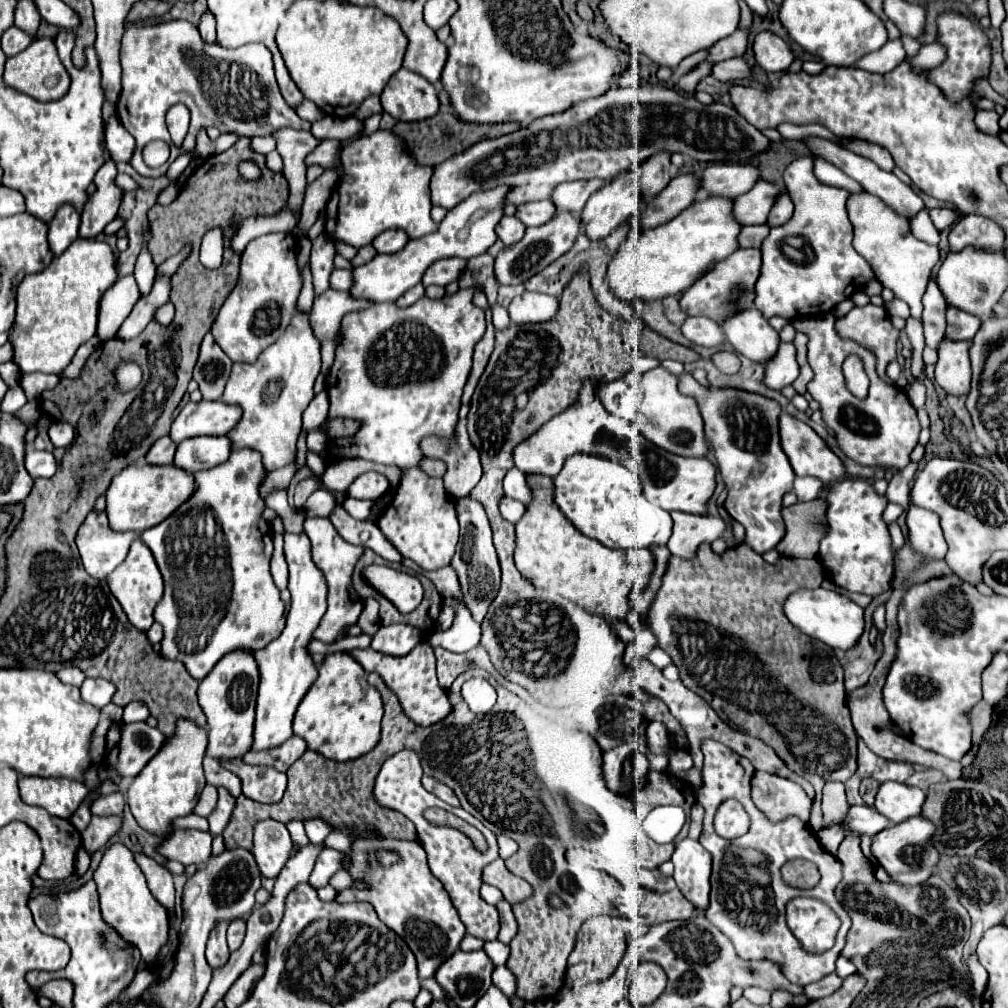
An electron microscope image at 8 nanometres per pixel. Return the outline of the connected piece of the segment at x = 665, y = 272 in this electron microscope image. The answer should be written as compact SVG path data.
M705 197L705 199L693 201L693 205L685 209L685 213L679 213L677 217L673 217L673 221L667 221L665 225L659 225L655 229L633 229L609 261L607 275L605 275L605 283L609 291L623 303L633 303L635 299L659 301L669 295L683 293L703 273L707 273L717 261L729 257L737 249L737 233L741 225L731 215L731 203L733 201L725 197Z

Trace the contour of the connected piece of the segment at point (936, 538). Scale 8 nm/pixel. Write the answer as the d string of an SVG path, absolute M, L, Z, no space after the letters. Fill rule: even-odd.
M911 505L907 511L907 529L911 549L929 559L943 559L947 553L947 543L943 539L939 517L933 511Z

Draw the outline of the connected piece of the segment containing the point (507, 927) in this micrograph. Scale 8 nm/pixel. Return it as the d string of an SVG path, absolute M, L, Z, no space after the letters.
M501 901L497 905L497 909L499 909L499 917L501 917L501 931L499 931L497 939L501 943L509 945L511 939L517 935L517 919L515 919L515 915L511 911L511 905L507 901Z

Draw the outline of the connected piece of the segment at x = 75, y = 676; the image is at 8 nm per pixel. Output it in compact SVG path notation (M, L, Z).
M65 667L61 671L57 671L57 677L63 681L63 683L71 683L71 685L81 685L83 679L85 679L85 673L79 669L79 667Z

